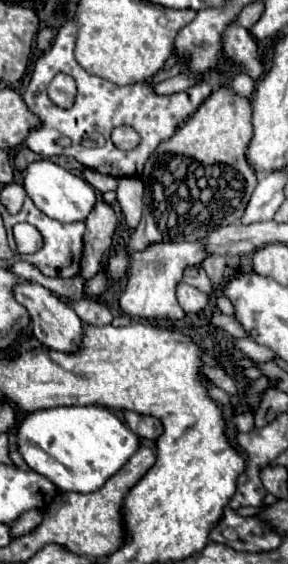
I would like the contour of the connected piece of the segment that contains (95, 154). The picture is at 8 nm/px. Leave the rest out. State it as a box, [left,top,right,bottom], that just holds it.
[24,20,212,178]

